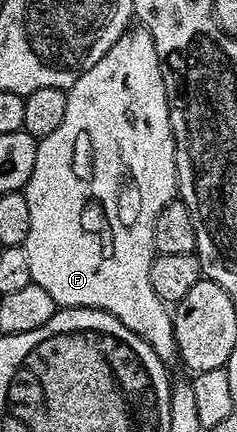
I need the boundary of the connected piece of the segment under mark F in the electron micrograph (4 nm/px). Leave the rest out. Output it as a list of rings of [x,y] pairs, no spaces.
[[[144,29],[133,30],[126,30],[125,34],[119,37],[119,41],[115,41],[115,45],[111,45],[111,49],[107,53],[103,53],[103,57],[99,61],[95,61],[95,65],[91,65],[91,69],[84,71],[79,77],[79,81],[75,81],[73,87],[68,88],[67,113],[63,113],[63,125],[59,125],[59,129],[55,129],[55,133],[51,133],[38,142],[35,169],[23,188],[23,193],[27,197],[27,209],[31,209],[31,229],[27,233],[23,246],[27,253],[27,262],[31,264],[33,282],[39,284],[43,289],[47,289],[47,293],[51,293],[51,297],[58,305],[62,308],[91,307],[91,301],[93,301],[93,307],[95,307],[95,301],[103,301],[100,310],[108,311],[116,322],[122,323],[127,329],[134,331],[140,339],[145,339],[151,345],[151,349],[155,349],[155,353],[160,359],[172,361],[172,359],[178,358],[177,342],[173,336],[173,317],[167,304],[159,298],[155,289],[151,289],[151,265],[155,258],[153,234],[159,213],[168,205],[168,202],[161,201],[159,185],[151,183],[151,179],[145,179],[145,173],[133,173],[131,165],[143,163],[143,161],[139,161],[139,155],[135,151],[123,149],[125,147],[125,123],[133,123],[135,115],[137,115],[137,119],[139,119],[139,115],[149,115],[149,119],[155,119],[155,117],[161,119],[161,99],[167,90],[166,72],[163,70],[163,60],[155,49],[155,41],[151,37],[151,33]]]

